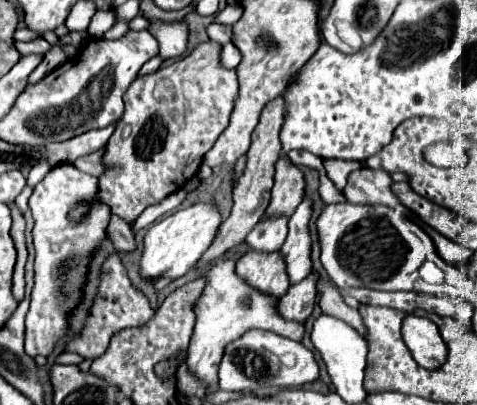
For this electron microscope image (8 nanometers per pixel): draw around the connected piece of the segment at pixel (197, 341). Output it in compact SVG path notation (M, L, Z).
M235 259L217 261L217 265L211 271L207 271L207 287L195 305L195 313L197 313L197 321L187 349L185 365L189 373L201 381L205 389L217 387L219 383L217 367L219 367L219 359L223 357L223 347L231 339L237 339L239 335L243 335L243 331L249 331L251 327L255 327L255 329L275 331L293 341L301 341L303 337L303 325L285 321L277 315L275 299L255 291L253 287L245 285L243 279L239 279L239 275L235 273Z

